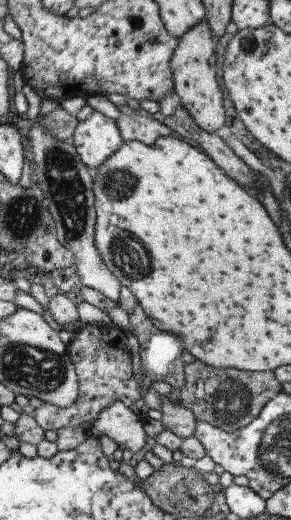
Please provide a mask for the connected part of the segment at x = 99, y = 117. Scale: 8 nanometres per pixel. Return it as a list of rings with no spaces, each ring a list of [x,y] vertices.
[[[98,111],[76,123],[72,138],[80,160],[91,172],[123,143],[115,121]]]

